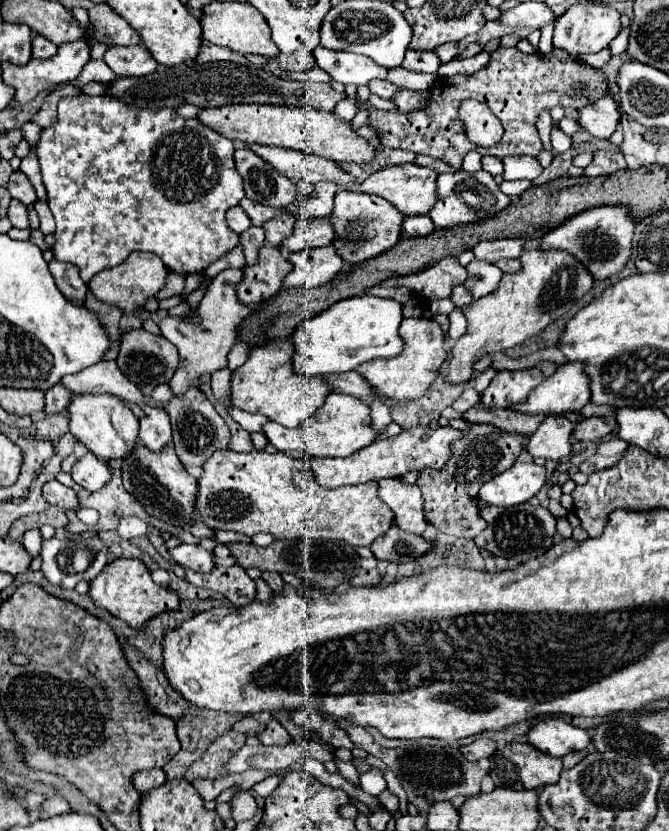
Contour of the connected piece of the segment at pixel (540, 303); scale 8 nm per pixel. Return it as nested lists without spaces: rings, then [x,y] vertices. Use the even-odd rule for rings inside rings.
[[[525,251],[521,263],[521,273],[503,275],[497,291],[463,309],[469,325],[465,335],[451,349],[451,359],[445,369],[445,379],[449,383],[461,385],[471,381],[475,373],[473,365],[481,357],[511,349],[539,335],[545,327],[563,317],[573,303],[593,287],[593,279],[587,269],[565,251]]]

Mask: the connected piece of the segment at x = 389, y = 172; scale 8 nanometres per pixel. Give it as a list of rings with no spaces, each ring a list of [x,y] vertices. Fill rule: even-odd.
[[[415,163],[391,165],[391,167],[385,167],[385,169],[373,173],[369,179],[365,179],[359,185],[359,189],[363,193],[381,195],[389,203],[393,203],[397,207],[397,211],[401,211],[405,217],[409,217],[409,215],[423,215],[423,213],[431,211],[433,203],[437,203],[437,173],[433,169],[419,167]]]

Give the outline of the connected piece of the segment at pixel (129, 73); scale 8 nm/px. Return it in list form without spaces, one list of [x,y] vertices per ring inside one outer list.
[[[109,47],[105,63],[117,77],[143,77],[157,69],[157,61],[145,47]]]

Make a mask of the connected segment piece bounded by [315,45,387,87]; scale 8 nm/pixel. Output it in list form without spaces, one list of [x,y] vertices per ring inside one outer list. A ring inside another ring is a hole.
[[[325,47],[315,49],[317,65],[331,75],[333,81],[339,81],[343,85],[367,85],[371,79],[385,79],[387,69],[377,65],[373,59],[357,53],[343,53],[343,51],[331,51]]]

